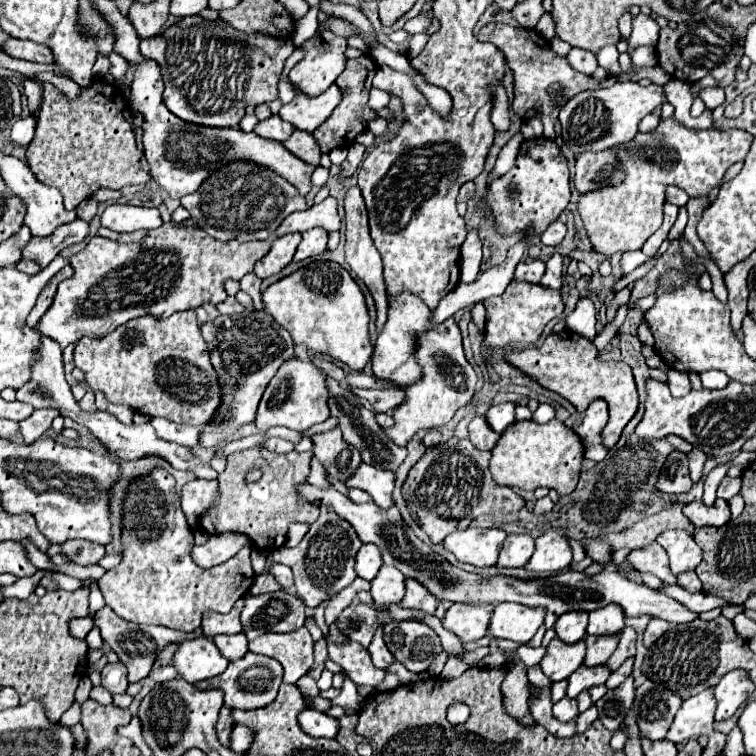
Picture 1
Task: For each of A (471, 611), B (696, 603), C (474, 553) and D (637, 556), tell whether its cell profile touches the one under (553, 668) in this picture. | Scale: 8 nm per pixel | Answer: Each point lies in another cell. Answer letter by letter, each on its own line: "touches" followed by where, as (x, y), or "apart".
A: apart
B: apart
C: apart
D: apart

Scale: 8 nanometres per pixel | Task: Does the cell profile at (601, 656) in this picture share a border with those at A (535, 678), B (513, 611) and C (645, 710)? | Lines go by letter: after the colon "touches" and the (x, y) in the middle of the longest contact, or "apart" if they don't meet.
A: apart
B: apart
C: apart

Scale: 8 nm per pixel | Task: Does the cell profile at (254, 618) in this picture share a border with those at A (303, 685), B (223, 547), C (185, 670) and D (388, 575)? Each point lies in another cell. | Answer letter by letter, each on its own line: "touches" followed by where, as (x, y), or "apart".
A: apart
B: apart
C: apart
D: apart

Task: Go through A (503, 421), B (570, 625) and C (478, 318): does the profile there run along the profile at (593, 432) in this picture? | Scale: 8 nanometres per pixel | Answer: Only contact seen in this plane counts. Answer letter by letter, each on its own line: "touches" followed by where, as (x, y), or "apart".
A: apart
B: apart
C: apart

